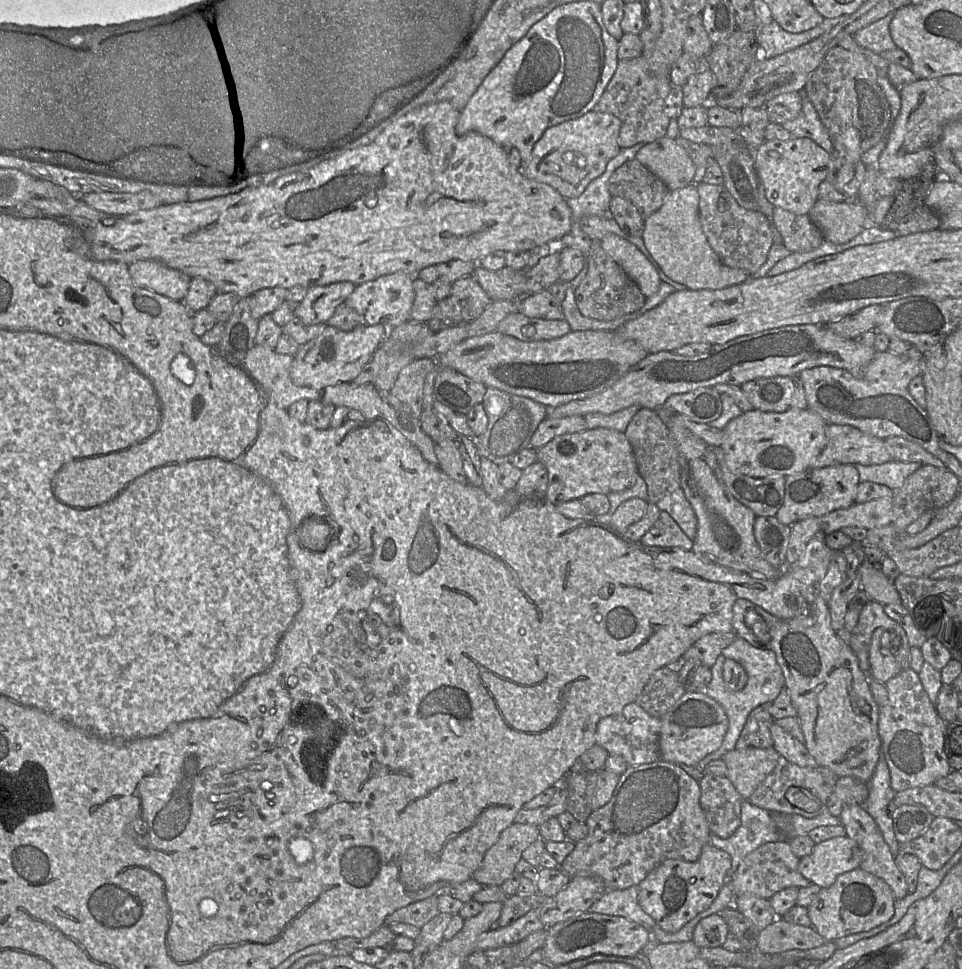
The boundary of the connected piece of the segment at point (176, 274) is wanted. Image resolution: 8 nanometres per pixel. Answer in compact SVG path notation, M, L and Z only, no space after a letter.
M139 260L128 265L136 286L147 288L175 301L183 301L191 277L156 260Z

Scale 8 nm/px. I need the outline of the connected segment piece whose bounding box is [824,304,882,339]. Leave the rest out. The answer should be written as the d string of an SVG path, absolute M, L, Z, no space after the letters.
M870 305L824 326L843 338L855 339L862 333L876 329L881 309L882 305Z

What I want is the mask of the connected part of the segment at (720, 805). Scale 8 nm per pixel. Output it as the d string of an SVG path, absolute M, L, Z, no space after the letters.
M703 773L699 784L700 805L711 833L729 838L741 825L743 797L726 776Z

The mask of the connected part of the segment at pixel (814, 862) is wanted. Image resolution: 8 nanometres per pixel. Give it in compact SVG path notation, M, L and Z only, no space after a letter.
M838 836L816 844L810 854L800 858L798 871L811 883L827 888L840 874L860 867L863 858L856 841Z

